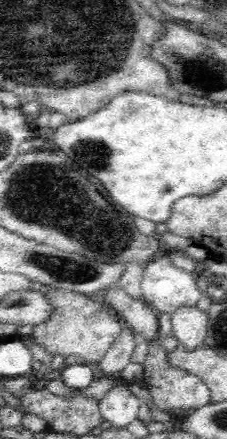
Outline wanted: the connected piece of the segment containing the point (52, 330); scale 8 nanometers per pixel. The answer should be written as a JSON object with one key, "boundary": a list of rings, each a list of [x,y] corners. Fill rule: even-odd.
{"boundary":[[[41,288],[55,305],[55,312],[47,322],[34,328],[31,338],[45,347],[54,356],[79,355],[85,363],[99,363],[112,347],[121,331],[122,322],[113,316],[107,305],[98,298],[90,298],[76,292]]]}

